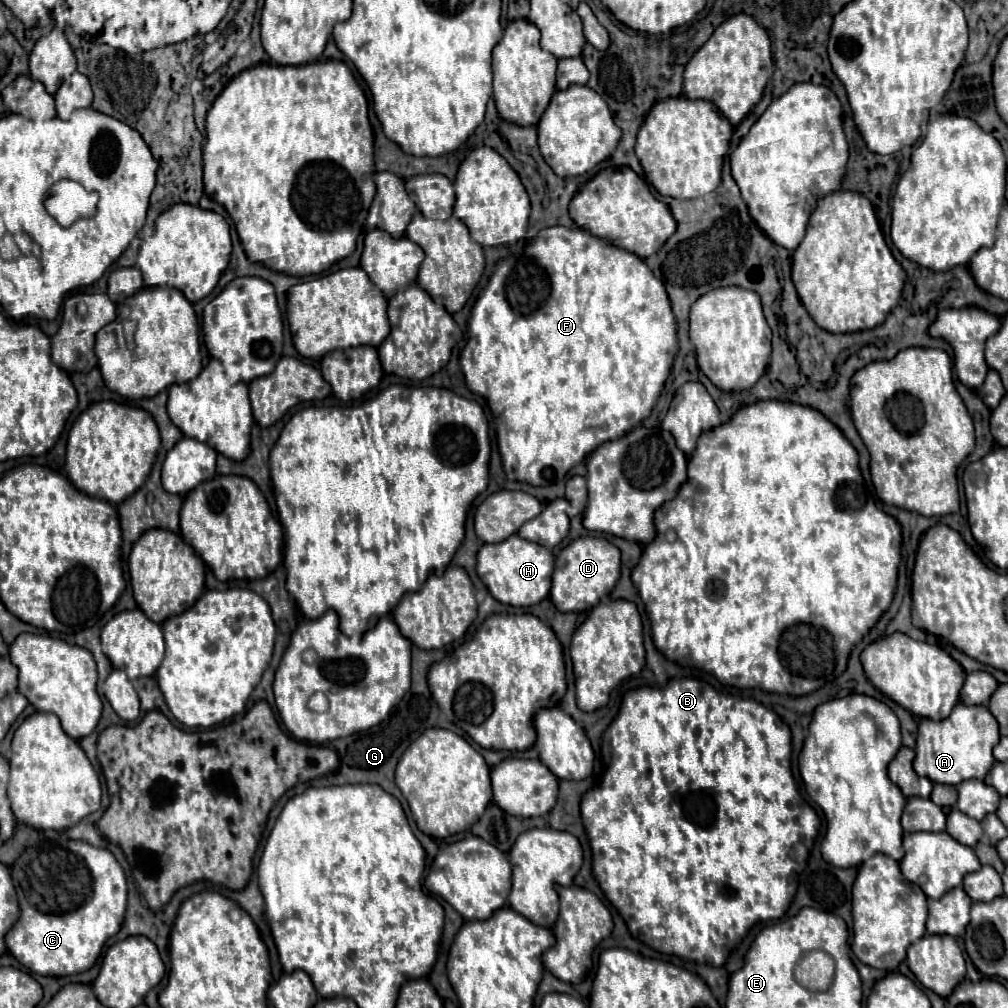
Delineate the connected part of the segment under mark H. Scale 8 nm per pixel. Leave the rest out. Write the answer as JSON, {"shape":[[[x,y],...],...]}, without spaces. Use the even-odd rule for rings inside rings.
{"shape":[[[517,533],[501,543],[485,543],[477,553],[477,573],[491,595],[513,607],[537,605],[549,595],[553,571],[553,553],[539,543],[521,539]]]}

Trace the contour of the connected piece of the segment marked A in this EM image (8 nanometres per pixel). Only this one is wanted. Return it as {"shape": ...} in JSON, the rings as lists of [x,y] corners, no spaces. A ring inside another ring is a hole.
{"shape":[[[957,703],[947,719],[919,719],[913,769],[917,775],[929,777],[933,783],[945,785],[959,785],[967,779],[983,779],[995,761],[991,749],[997,743],[999,723],[991,711],[987,707],[967,707],[963,703]]]}

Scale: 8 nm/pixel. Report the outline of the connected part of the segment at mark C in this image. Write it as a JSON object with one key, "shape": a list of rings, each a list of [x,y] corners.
{"shape":[[[43,839],[21,853],[21,857],[11,867],[11,877],[17,889],[21,915],[15,921],[15,927],[7,931],[5,943],[7,951],[13,953],[13,957],[33,973],[53,977],[81,973],[97,961],[105,941],[121,929],[127,908],[127,880],[121,865],[109,849],[93,847],[75,839],[63,843]]]}

